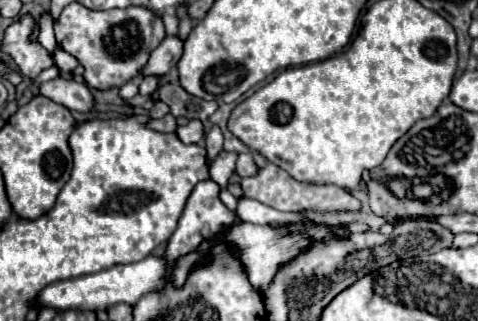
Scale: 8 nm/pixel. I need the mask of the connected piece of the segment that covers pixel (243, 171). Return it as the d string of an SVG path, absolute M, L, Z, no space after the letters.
M239 154L239 158L237 158L237 174L241 178L247 178L247 176L255 176L257 172L259 172L259 168L255 166L253 156L251 154Z

